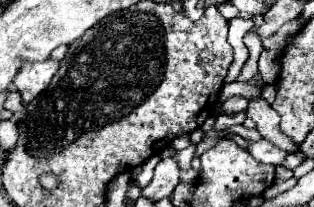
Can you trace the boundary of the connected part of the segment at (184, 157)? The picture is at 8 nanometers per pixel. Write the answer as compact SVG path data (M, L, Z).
M190 145L190 147L182 149L182 151L176 151L176 161L178 161L178 167L180 167L182 171L190 169L190 161L192 161L192 157L194 157L194 151L196 151L194 145Z

